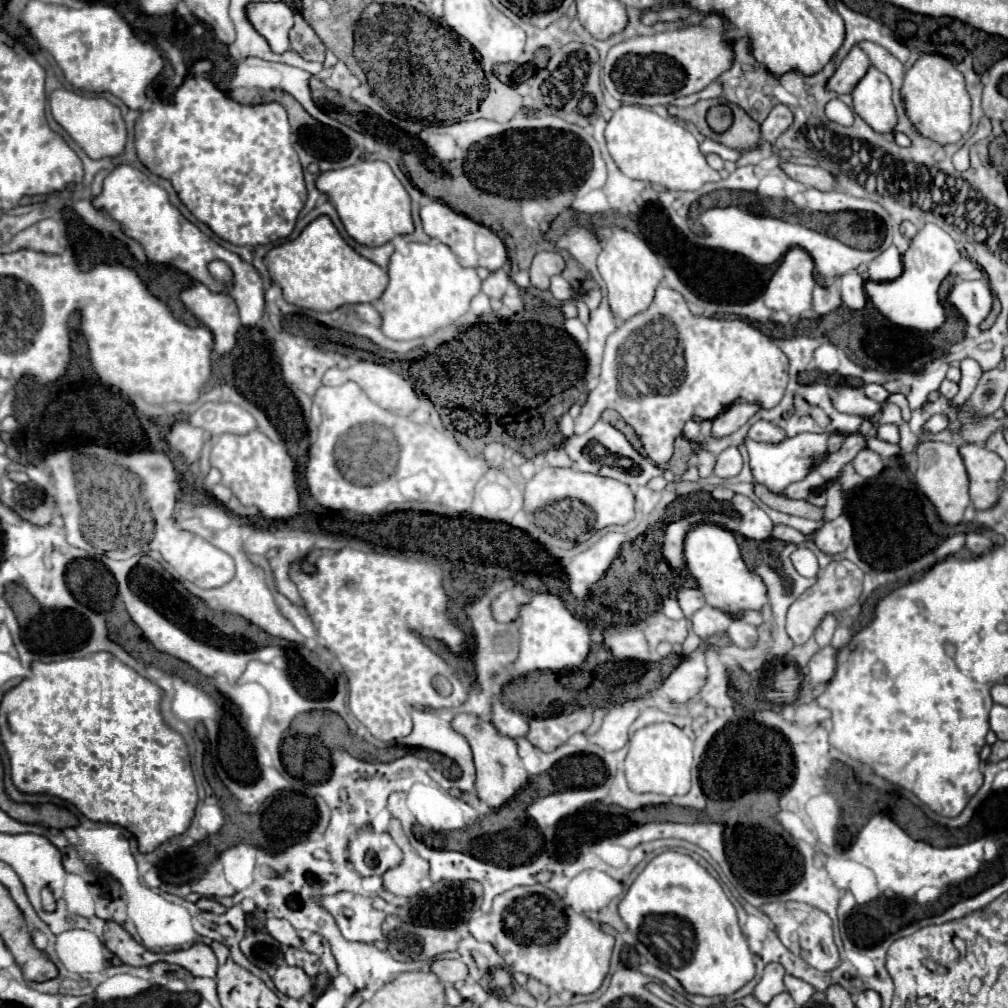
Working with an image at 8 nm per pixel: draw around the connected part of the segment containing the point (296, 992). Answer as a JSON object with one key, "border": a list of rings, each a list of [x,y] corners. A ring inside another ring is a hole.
{"border":[[[286,964],[276,970],[276,974],[274,974],[272,980],[274,980],[276,988],[282,994],[286,994],[290,998],[296,998],[296,1000],[302,998],[302,996],[306,996],[312,990],[312,978],[306,976],[304,970],[292,968],[292,966],[286,966]]]}

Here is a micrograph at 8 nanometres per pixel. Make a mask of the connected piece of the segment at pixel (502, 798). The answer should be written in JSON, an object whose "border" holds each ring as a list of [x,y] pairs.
{"border":[[[458,714],[452,718],[452,728],[462,734],[474,754],[476,766],[476,792],[478,798],[484,800],[490,808],[500,808],[506,800],[510,800],[528,780],[528,772],[522,766],[522,760],[516,752],[516,742],[510,736],[504,736],[496,730],[492,722],[486,722],[474,714]]]}

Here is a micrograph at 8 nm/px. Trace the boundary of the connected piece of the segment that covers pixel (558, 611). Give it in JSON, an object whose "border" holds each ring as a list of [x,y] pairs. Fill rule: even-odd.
{"border":[[[534,594],[530,604],[520,608],[520,654],[514,662],[512,676],[522,676],[534,670],[566,670],[584,662],[590,650],[590,634],[582,620],[574,618],[564,602],[552,594]]]}

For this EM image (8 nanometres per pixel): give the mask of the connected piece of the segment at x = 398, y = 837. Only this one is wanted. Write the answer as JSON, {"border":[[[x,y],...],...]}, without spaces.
{"border":[[[390,820],[388,834],[392,840],[396,840],[398,848],[404,852],[404,858],[400,866],[388,870],[382,876],[384,888],[396,896],[414,896],[420,892],[420,884],[428,876],[428,862],[410,846],[398,820]]]}

